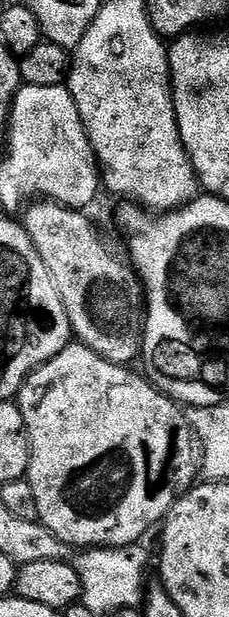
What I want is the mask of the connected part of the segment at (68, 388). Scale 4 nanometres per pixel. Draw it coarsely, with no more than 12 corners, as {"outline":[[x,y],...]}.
{"outline":[[72,342],[16,404],[39,522],[126,547],[203,471],[186,412]]}

